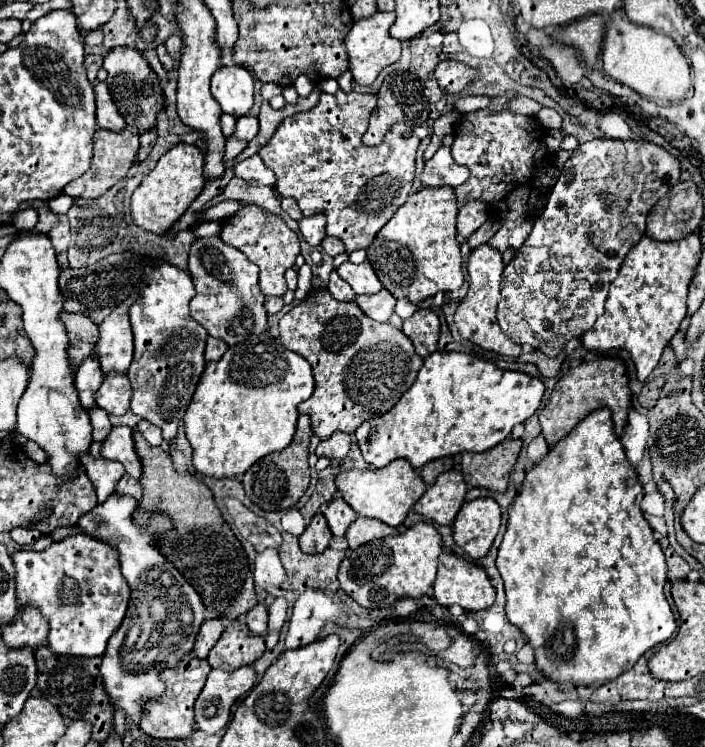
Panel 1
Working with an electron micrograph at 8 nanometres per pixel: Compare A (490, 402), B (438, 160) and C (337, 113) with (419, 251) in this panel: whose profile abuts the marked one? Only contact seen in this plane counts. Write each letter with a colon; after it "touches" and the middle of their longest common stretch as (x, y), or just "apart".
A: apart
B: touches (439, 185)
C: touches (387, 221)

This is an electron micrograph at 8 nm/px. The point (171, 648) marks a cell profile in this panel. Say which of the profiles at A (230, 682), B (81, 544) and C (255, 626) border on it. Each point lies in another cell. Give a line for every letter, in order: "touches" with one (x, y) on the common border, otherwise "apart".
A: apart
B: touches (123, 578)
C: apart

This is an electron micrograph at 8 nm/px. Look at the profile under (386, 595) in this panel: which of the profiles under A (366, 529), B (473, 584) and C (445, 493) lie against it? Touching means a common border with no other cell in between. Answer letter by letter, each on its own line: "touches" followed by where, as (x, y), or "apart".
A: touches (375, 539)
B: touches (436, 571)
C: touches (430, 521)

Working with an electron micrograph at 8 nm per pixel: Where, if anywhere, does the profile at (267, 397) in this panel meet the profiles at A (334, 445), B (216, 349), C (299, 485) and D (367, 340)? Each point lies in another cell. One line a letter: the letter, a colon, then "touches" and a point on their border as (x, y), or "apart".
A: apart
B: touches (220, 358)
C: touches (276, 450)
D: touches (311, 370)

